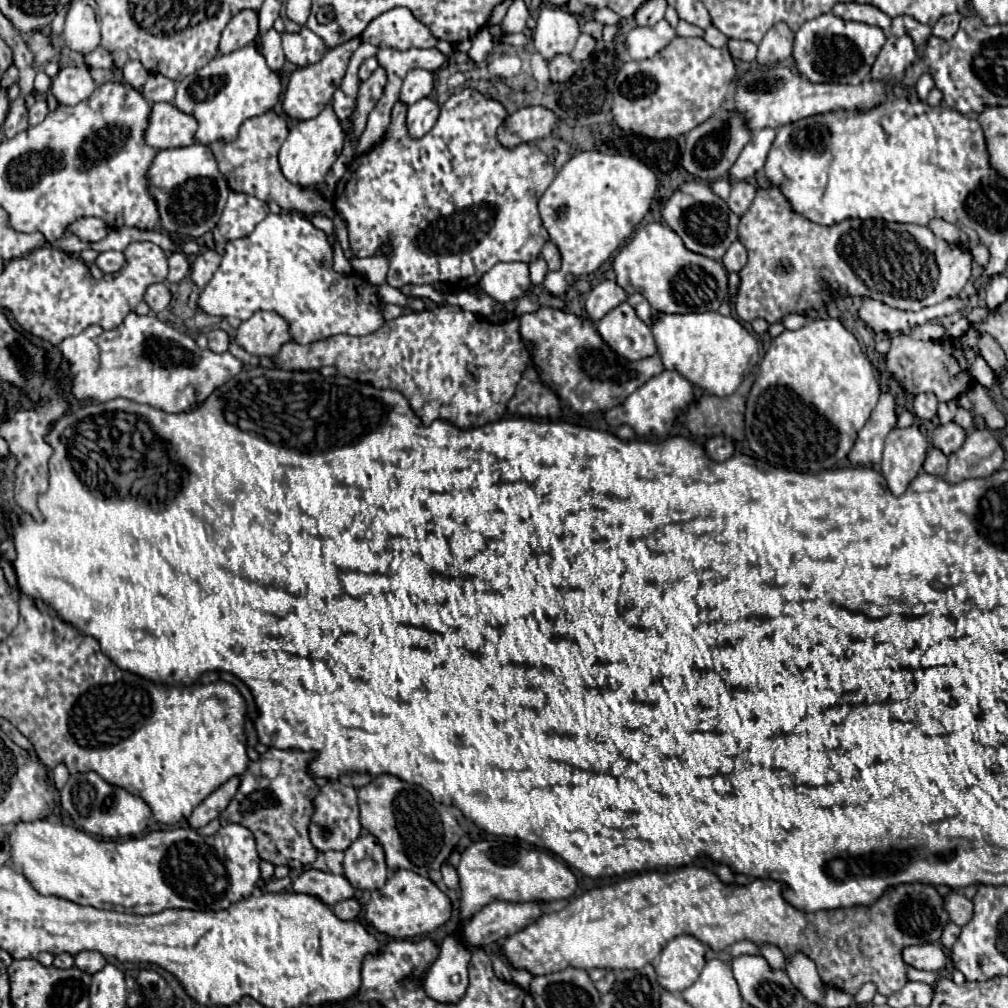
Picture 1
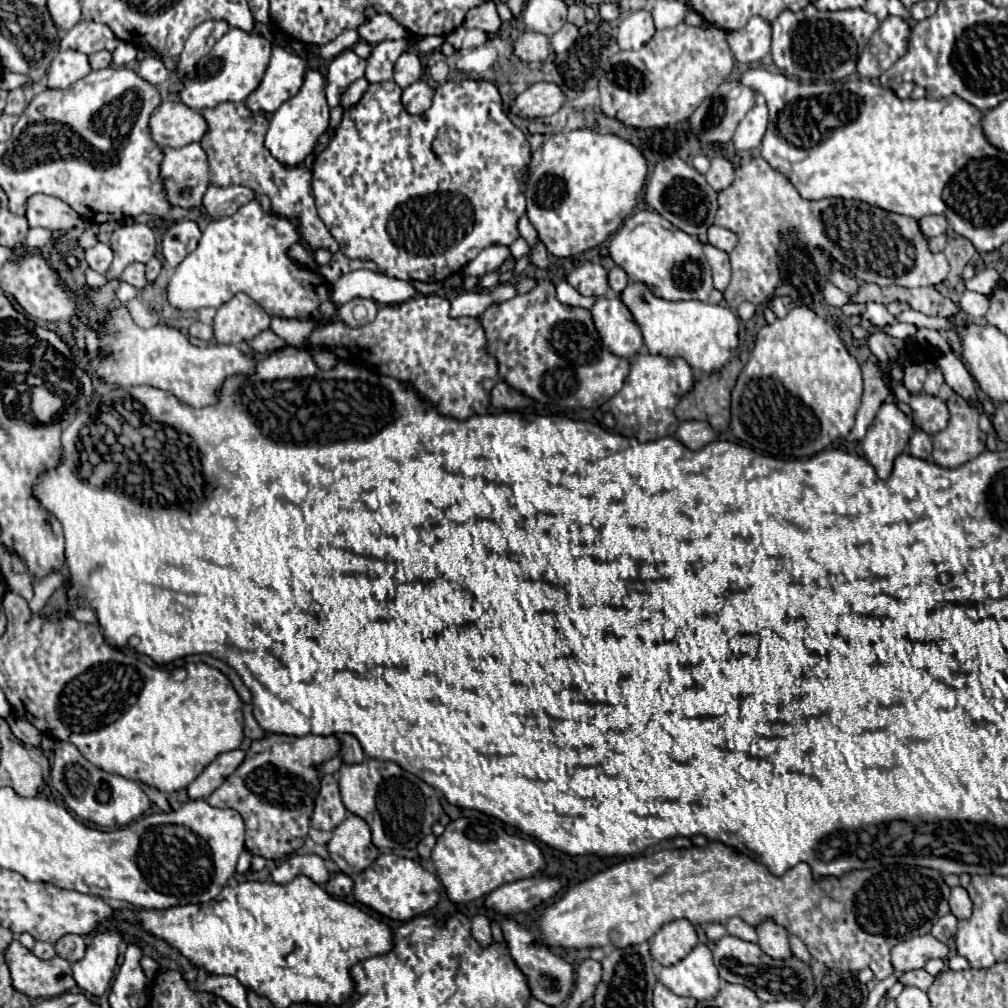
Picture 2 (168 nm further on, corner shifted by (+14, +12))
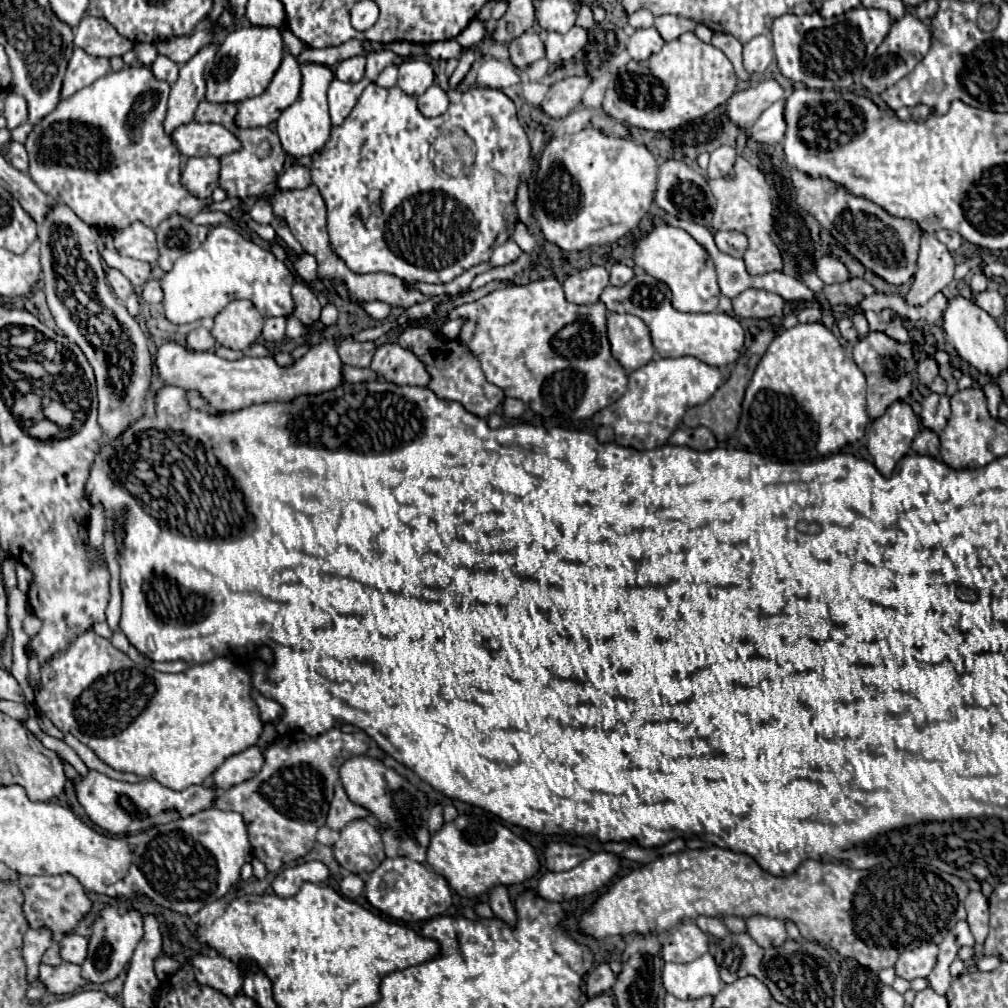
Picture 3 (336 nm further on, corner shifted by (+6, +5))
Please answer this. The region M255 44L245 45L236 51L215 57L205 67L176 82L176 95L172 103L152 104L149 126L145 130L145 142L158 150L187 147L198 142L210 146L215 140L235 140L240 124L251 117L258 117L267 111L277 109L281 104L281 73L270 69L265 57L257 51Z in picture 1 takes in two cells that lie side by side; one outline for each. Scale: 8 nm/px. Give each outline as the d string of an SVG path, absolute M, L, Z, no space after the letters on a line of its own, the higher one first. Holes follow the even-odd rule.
M255 44L245 45L236 51L215 57L205 67L192 75L187 75L183 81L176 82L176 95L172 104L183 113L195 117L198 123L196 142L210 146L215 140L235 140L240 124L251 117L258 117L267 111L277 109L281 104L281 73L270 69L265 57L257 51L257 47Z
M154 103L145 130L145 142L158 150L187 147L196 142L197 128L193 115L183 113L172 103Z

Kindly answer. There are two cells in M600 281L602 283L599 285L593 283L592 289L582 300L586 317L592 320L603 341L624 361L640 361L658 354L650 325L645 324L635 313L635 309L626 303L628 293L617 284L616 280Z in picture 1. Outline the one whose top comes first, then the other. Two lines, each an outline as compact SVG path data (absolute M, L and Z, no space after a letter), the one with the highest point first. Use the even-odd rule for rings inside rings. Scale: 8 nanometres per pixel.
M600 280L602 283L593 283L593 287L588 294L583 297L583 306L586 317L595 324L607 315L609 311L615 309L621 303L627 301L628 293L623 287L617 284L616 280Z
M623 302L609 311L595 326L603 341L624 361L640 361L658 354L650 325L638 317L629 303Z

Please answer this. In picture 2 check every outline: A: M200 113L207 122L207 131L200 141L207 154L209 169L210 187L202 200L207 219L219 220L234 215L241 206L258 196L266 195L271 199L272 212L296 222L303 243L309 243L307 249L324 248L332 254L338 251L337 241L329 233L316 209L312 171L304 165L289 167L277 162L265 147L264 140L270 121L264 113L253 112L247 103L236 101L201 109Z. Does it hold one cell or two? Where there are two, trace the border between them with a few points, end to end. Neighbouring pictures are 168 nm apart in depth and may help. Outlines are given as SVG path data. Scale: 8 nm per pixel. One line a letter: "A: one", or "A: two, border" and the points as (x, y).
A: two, border (210, 184), (220, 186), (243, 184), (248, 186), (257, 196)

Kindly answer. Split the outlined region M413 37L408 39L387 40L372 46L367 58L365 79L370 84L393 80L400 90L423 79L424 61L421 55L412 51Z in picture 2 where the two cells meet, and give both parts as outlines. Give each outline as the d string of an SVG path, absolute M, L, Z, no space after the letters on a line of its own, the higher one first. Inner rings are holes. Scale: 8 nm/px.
M413 37L408 39L387 40L372 46L367 58L365 79L370 84L392 80L397 58L413 49Z
M412 50L401 54L401 56L397 58L392 80L398 85L400 90L423 79L424 75L421 75L421 67L424 73L424 61L422 61L421 64L419 59L422 59L421 55Z

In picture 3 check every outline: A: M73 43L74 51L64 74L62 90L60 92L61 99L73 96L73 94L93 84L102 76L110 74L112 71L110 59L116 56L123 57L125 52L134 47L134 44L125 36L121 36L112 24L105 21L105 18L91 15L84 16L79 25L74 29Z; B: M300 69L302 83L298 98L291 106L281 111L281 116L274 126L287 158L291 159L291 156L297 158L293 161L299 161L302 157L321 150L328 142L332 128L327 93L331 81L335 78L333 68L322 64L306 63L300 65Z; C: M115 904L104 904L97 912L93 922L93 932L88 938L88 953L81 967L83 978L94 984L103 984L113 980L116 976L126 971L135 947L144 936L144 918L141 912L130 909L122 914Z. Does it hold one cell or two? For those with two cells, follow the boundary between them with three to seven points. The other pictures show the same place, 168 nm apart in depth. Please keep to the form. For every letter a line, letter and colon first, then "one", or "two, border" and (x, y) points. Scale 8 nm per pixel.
A: two, border (74, 47), (80, 47), (87, 53), (104, 56), (109, 59)
B: one
C: one

